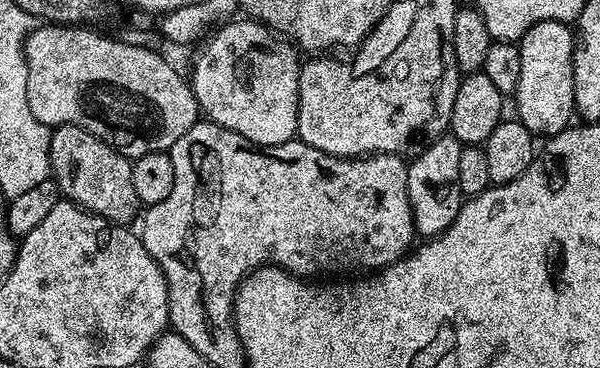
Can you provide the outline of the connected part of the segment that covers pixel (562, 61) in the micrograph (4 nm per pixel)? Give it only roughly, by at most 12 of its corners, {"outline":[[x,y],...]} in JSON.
{"outline":[[538,22],[518,43],[518,121],[536,136],[572,125],[566,22]]}

